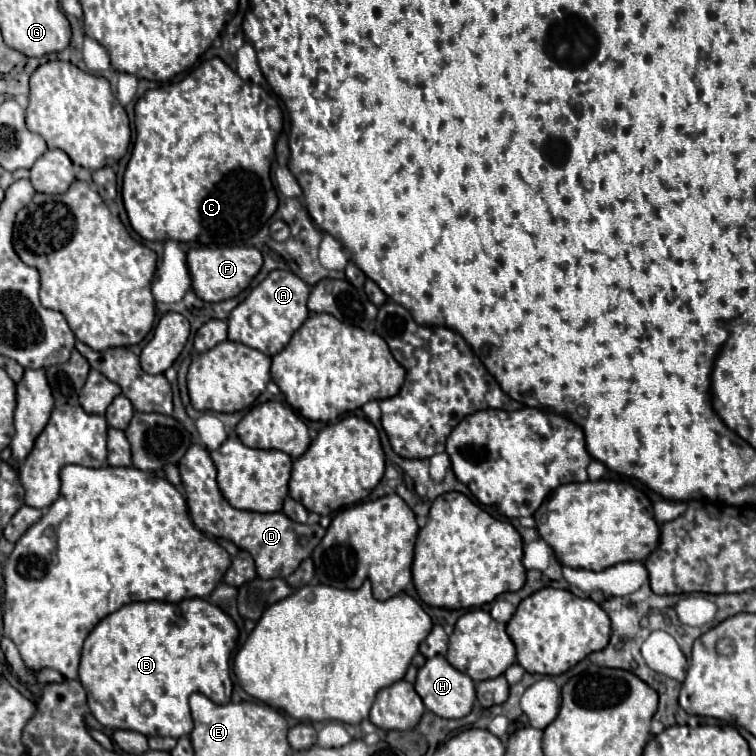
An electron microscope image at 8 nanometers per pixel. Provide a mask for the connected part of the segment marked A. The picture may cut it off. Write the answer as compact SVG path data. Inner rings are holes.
M272 270L256 288L252 288L252 292L232 310L230 318L228 318L228 340L232 342L240 342L246 344L250 348L260 350L266 356L274 356L278 354L292 338L292 334L306 322L306 318L310 316L308 308L306 308L306 300L310 294L310 286L300 280L298 276L294 276L288 270ZM258 312L264 318L264 326L262 328L252 328L250 326L250 316Z

